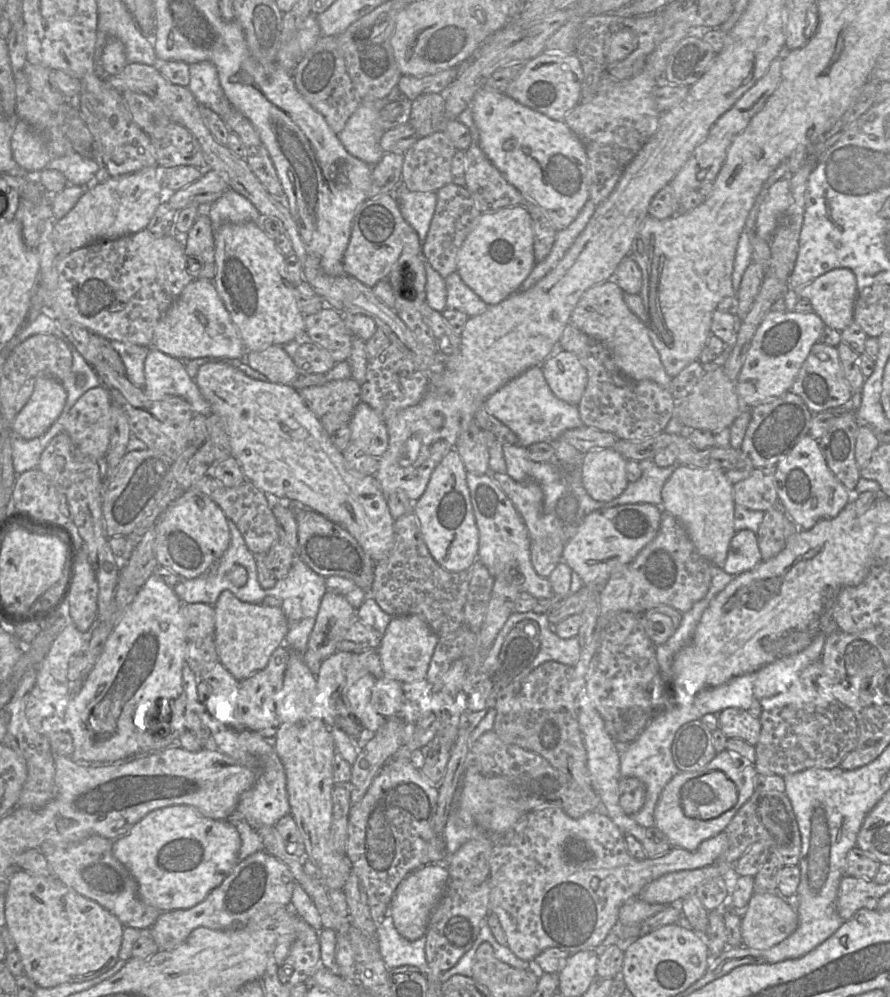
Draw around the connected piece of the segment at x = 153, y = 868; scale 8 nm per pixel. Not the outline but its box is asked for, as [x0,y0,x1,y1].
[113,805,241,912]

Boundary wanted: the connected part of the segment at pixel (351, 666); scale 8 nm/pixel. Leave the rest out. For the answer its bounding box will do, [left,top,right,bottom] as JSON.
[316,651,384,701]

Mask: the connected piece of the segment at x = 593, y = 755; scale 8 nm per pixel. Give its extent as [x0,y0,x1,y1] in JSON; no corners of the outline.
[577,689,647,842]

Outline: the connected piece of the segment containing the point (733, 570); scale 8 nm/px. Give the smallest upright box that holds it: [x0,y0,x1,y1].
[723,529,762,576]

